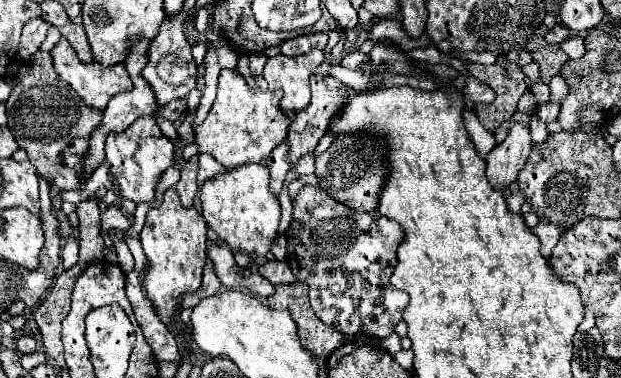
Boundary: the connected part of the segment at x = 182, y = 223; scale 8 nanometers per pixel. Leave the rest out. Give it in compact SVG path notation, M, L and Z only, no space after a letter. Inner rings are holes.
M165 190L163 202L159 208L147 212L145 226L139 234L143 244L143 252L151 264L149 272L145 274L145 290L147 298L153 302L159 318L163 324L171 324L175 310L181 302L183 292L197 292L201 286L203 266L207 260L207 222L205 218L193 208L181 206L175 190Z

